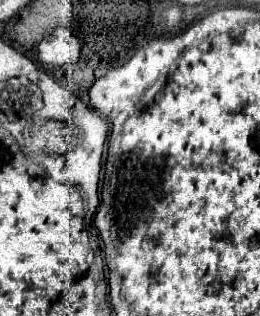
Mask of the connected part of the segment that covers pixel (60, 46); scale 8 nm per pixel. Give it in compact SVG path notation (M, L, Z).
M57 27L53 33L39 43L39 59L47 65L65 65L79 59L79 39L71 33L69 27Z

